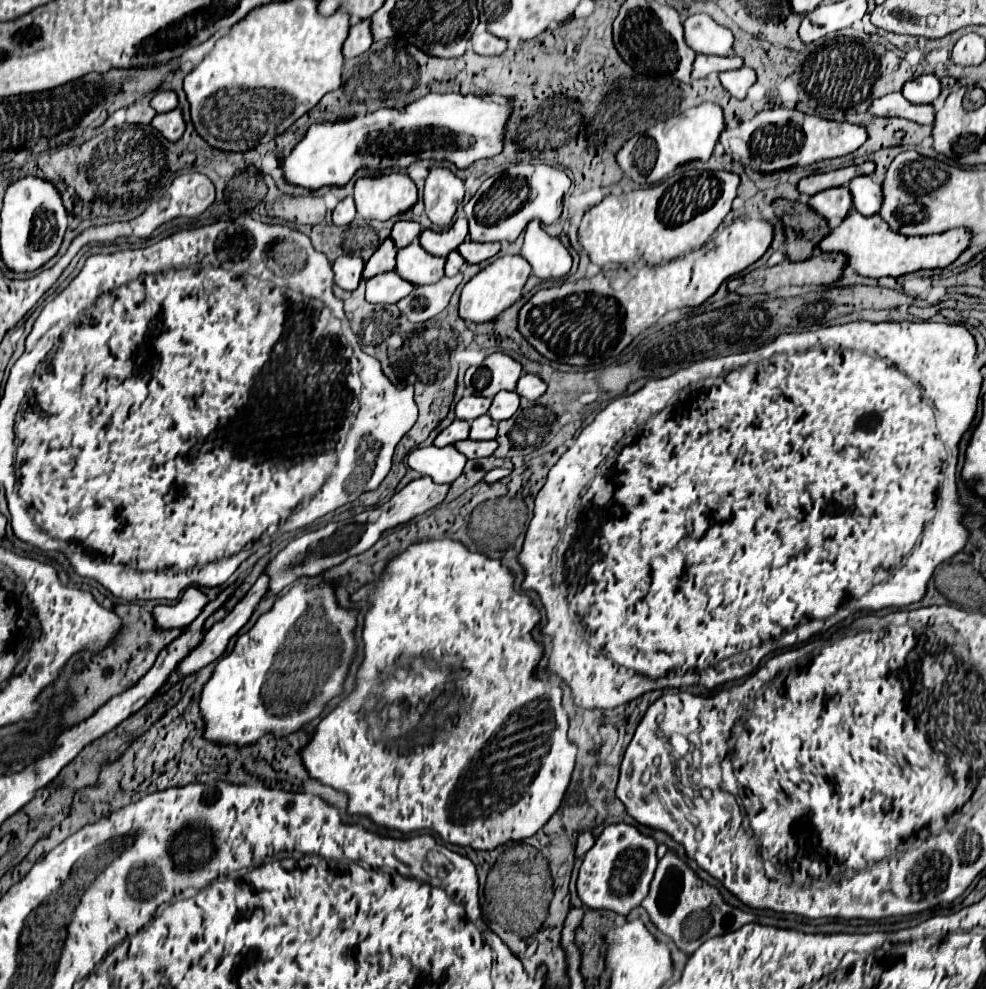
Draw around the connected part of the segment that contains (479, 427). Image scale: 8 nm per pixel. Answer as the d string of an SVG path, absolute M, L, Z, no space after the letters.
M489 414L471 422L471 440L493 440L497 436L497 424L491 420Z

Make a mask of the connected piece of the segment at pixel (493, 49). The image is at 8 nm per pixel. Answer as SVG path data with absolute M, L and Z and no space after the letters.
M489 32L475 34L473 40L475 40L475 52L477 52L477 54L493 56L493 54L503 54L503 52L507 50L507 40L497 38L497 36L489 34Z

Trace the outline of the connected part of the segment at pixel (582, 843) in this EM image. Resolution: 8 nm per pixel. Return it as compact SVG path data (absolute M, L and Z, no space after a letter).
M585 830L583 834L579 834L579 838L577 838L577 850L575 850L575 856L585 856L587 854L587 850L591 848L595 844L595 838L593 838L593 834L589 832L589 830Z

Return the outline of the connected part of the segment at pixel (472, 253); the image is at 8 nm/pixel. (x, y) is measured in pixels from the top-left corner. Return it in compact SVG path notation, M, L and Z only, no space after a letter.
M465 240L457 250L469 264L479 264L499 252L499 242L473 242Z

